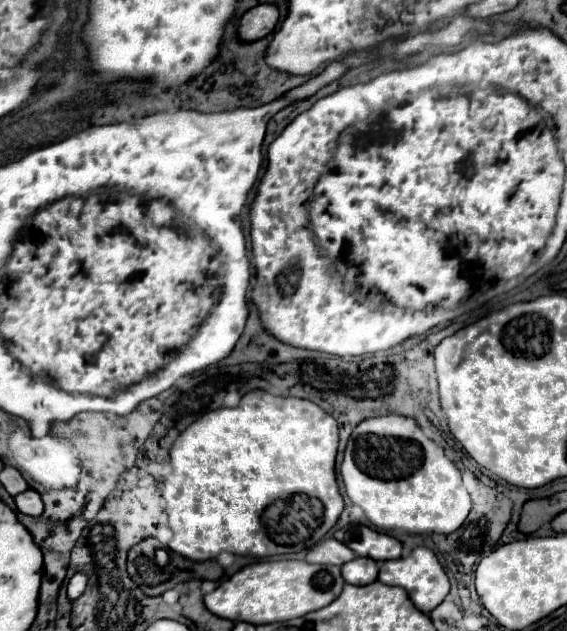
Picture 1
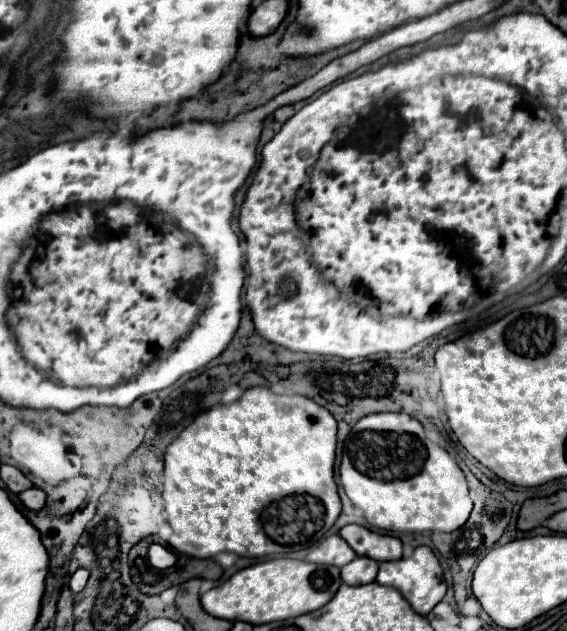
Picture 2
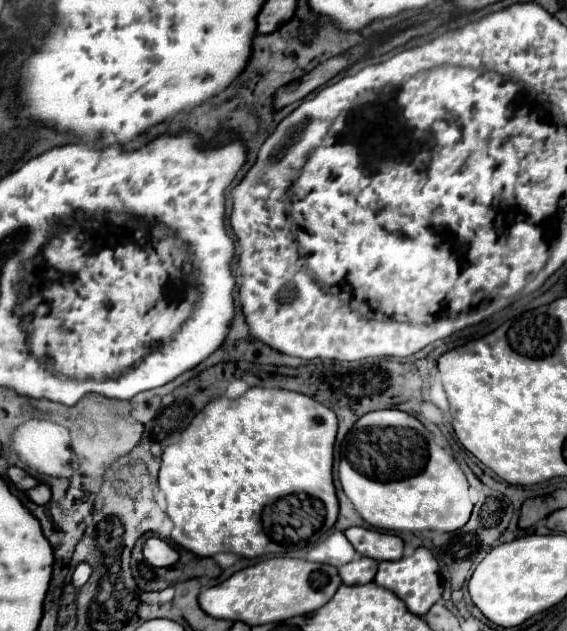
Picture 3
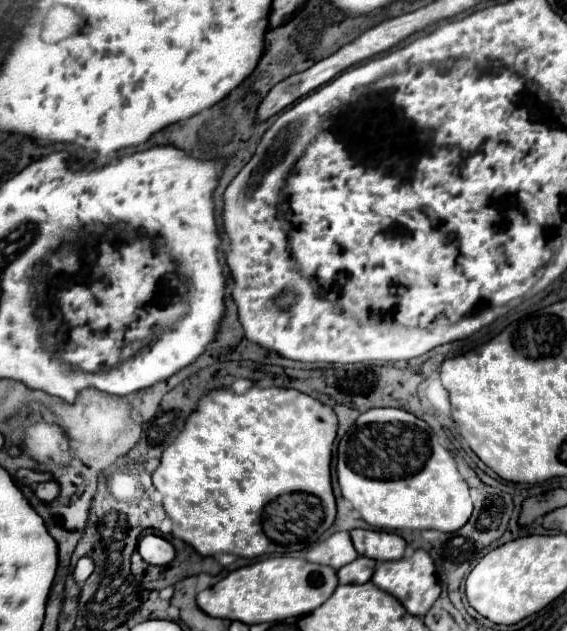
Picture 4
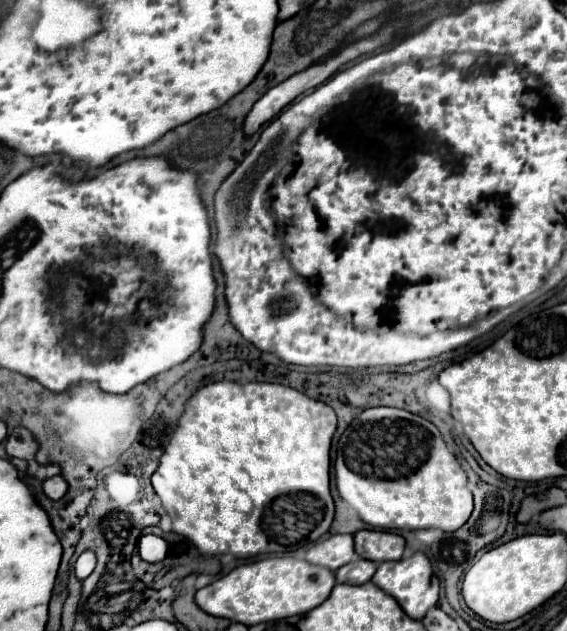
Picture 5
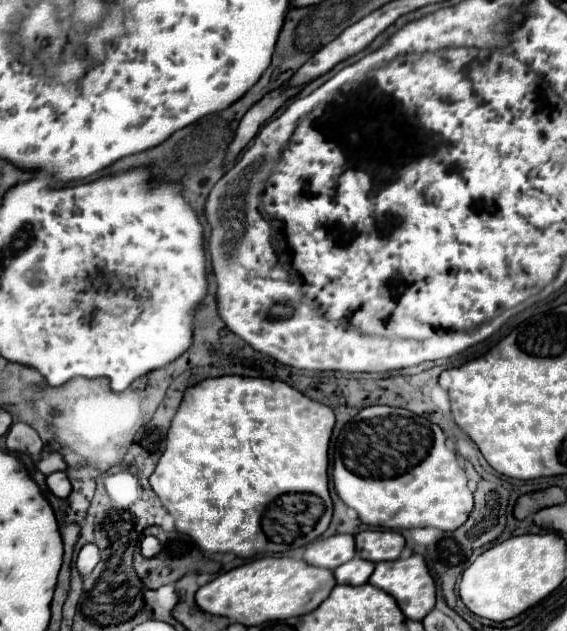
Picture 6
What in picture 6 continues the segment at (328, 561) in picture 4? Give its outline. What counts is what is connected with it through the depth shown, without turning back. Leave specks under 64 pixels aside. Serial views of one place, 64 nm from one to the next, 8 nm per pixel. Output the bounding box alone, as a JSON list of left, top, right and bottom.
[304,534,356,570]

